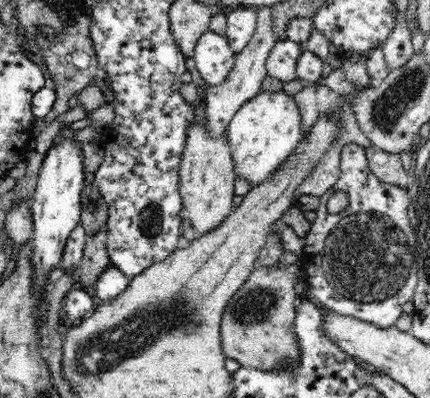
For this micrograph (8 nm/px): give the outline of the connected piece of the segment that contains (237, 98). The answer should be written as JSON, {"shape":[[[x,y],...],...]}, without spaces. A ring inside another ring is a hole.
{"shape":[[[261,6],[257,12],[257,27],[248,44],[242,49],[242,52],[235,54],[234,66],[230,74],[222,80],[222,84],[206,88],[202,96],[206,96],[205,116],[206,131],[217,137],[226,133],[232,117],[238,112],[238,109],[254,96],[258,96],[262,89],[262,82],[266,78],[266,60],[270,50],[279,41],[274,35],[274,17],[272,17],[271,6]]]}

